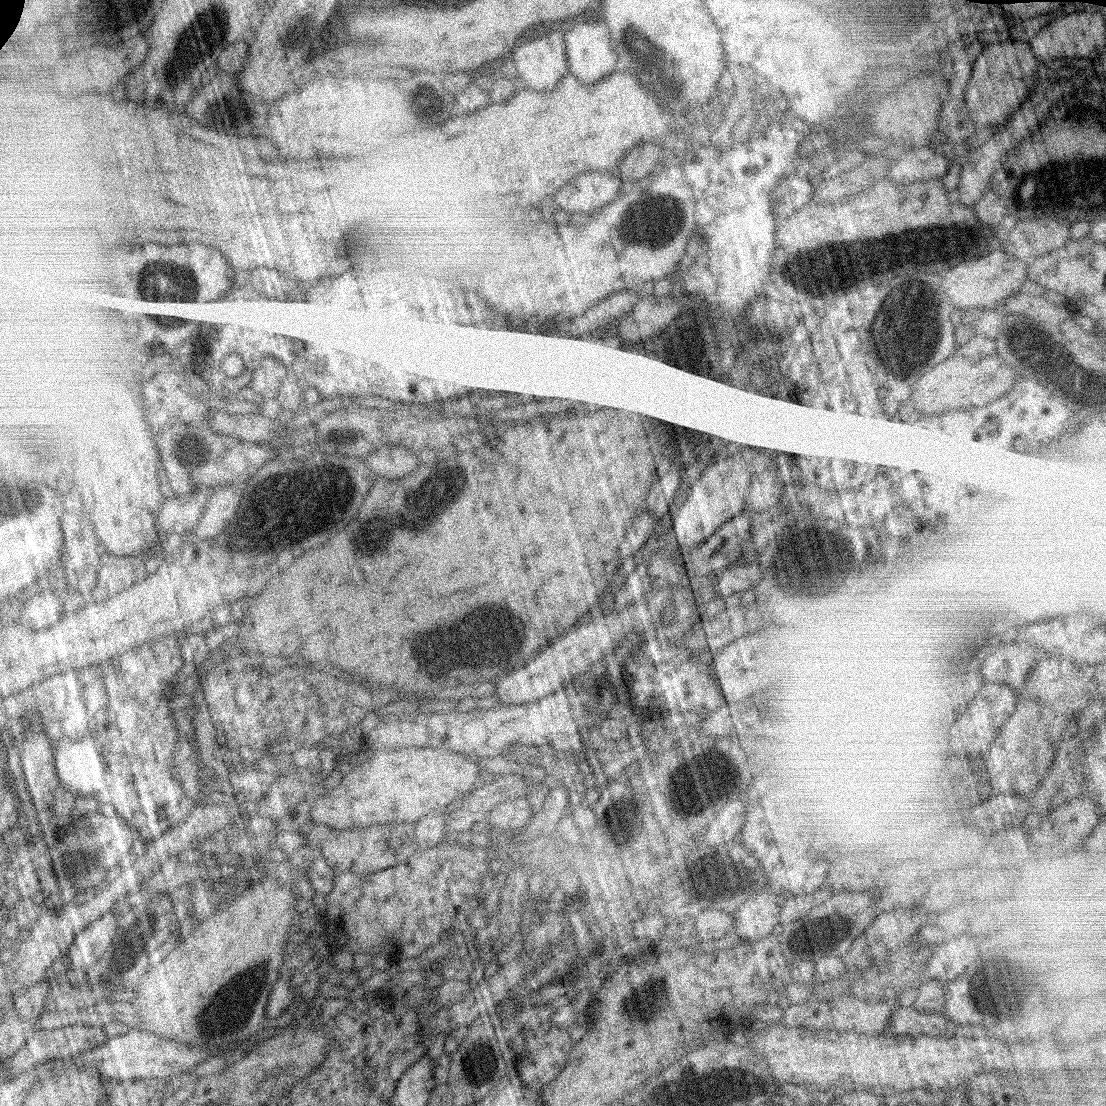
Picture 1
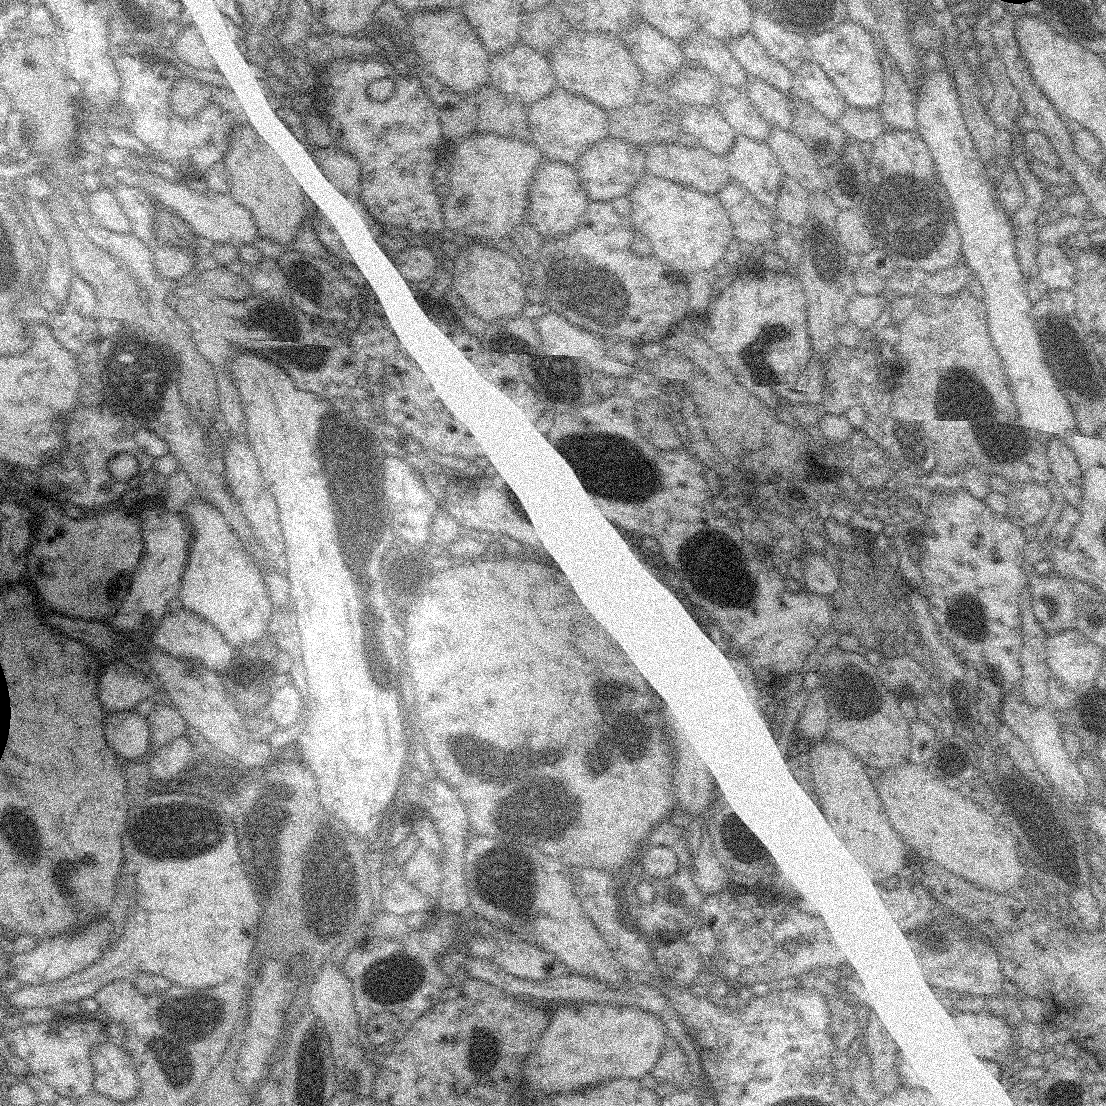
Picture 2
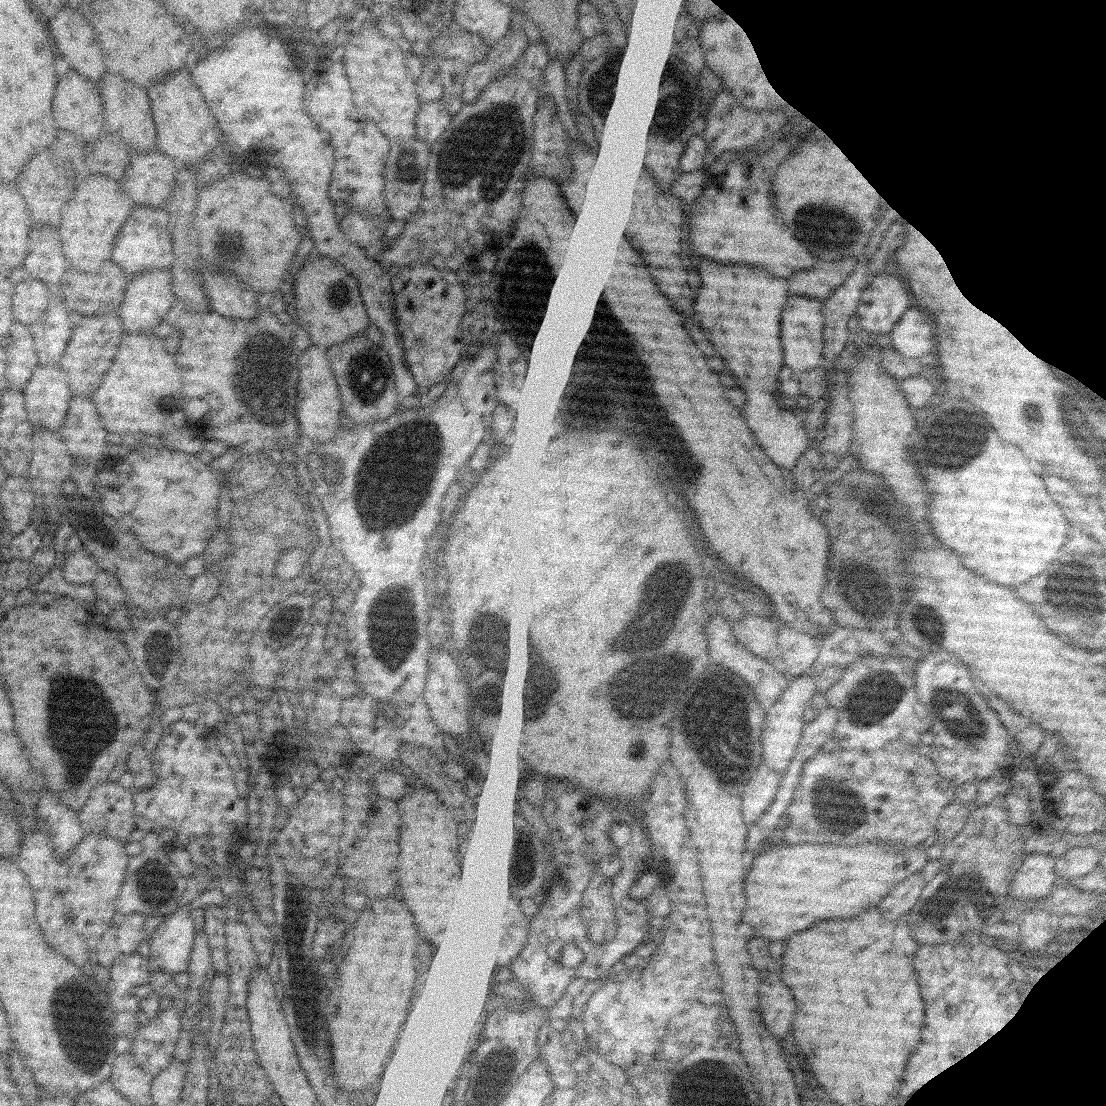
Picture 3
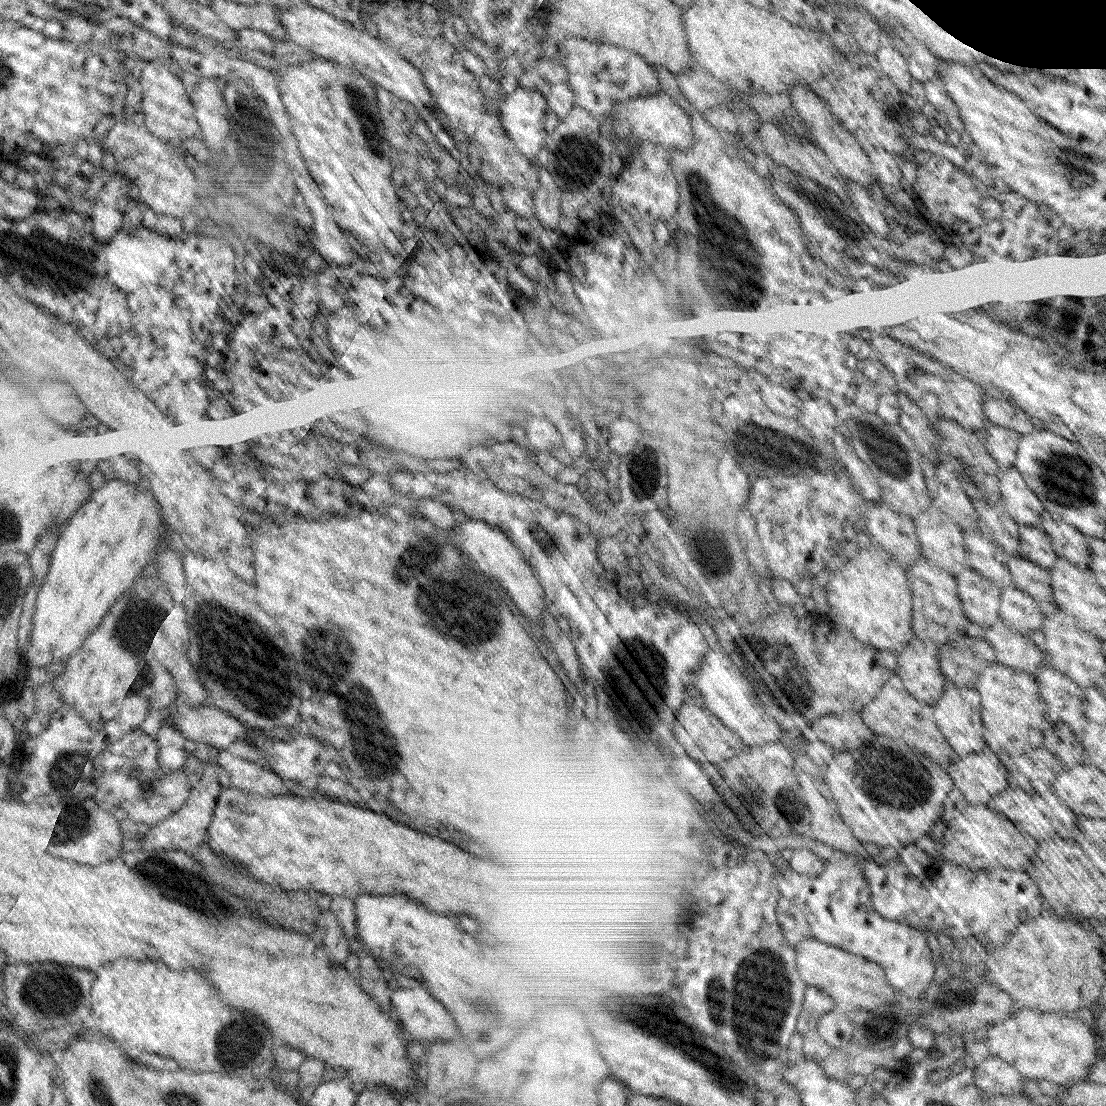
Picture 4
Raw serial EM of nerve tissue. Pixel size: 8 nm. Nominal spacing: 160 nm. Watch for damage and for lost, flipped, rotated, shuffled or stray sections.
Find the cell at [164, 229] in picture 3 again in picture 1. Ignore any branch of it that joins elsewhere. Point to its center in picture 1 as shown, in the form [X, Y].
[972, 733]

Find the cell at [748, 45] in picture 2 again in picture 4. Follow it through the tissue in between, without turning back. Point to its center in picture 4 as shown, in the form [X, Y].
[1033, 545]

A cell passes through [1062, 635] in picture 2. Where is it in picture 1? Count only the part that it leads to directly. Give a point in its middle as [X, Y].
[413, 1091]

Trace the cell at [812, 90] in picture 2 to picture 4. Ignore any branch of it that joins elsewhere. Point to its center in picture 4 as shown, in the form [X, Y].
[1025, 507]

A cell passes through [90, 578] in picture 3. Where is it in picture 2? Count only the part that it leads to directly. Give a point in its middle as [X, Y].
[863, 312]

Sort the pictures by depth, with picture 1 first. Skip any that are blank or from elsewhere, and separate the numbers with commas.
1, 4, 3, 2

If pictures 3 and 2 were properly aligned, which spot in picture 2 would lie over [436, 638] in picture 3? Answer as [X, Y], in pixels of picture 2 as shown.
[700, 614]

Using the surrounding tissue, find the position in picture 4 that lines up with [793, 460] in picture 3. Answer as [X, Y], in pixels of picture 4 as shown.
[370, 916]

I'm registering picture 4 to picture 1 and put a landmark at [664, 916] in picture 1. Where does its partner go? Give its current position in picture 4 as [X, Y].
[713, 383]

